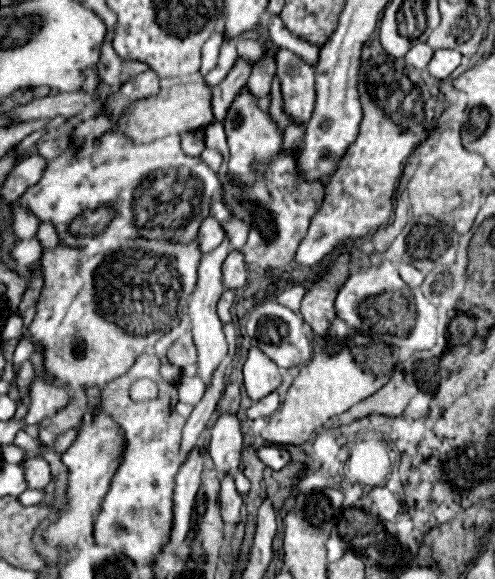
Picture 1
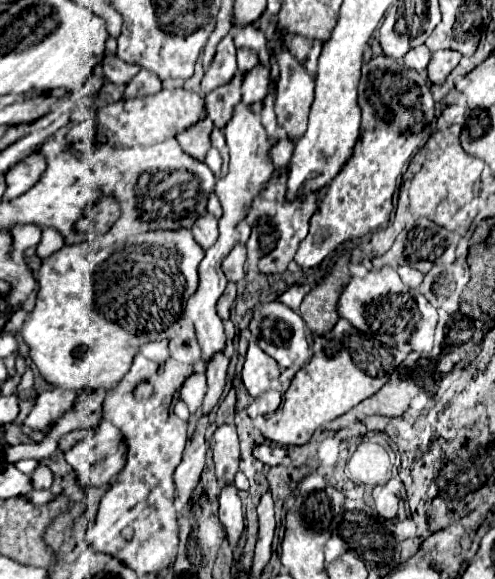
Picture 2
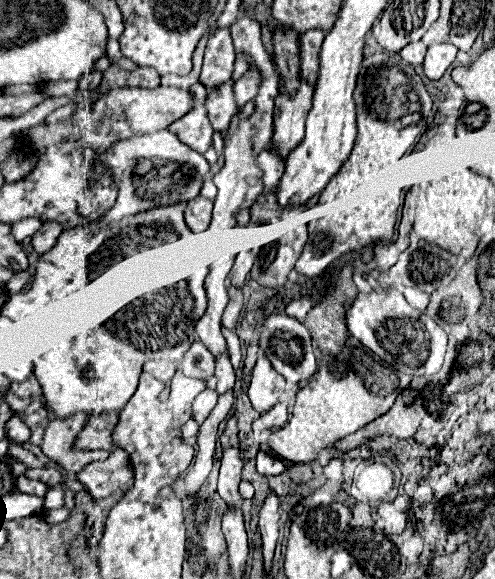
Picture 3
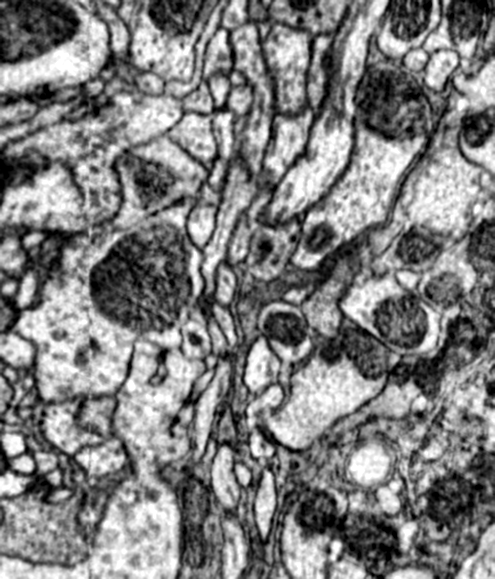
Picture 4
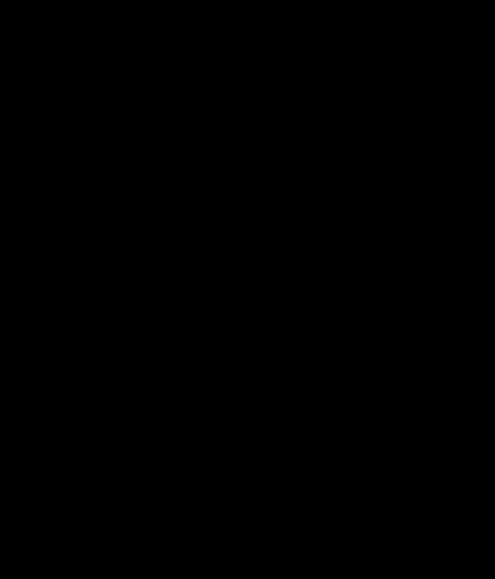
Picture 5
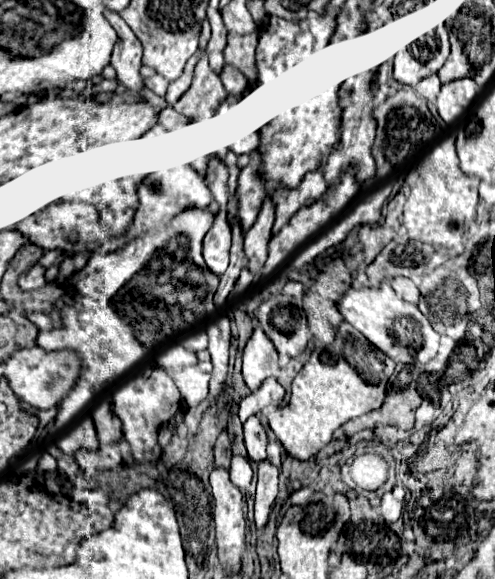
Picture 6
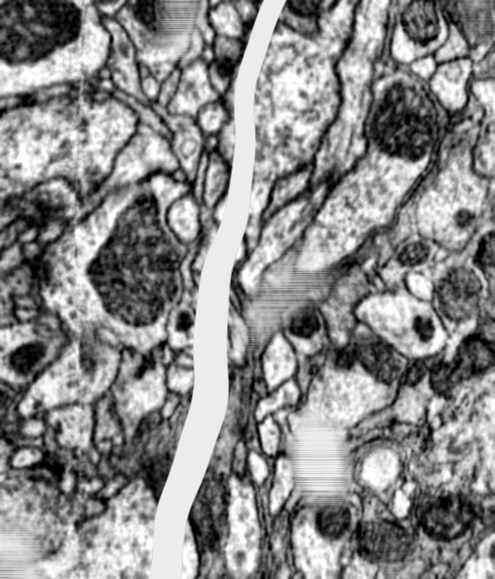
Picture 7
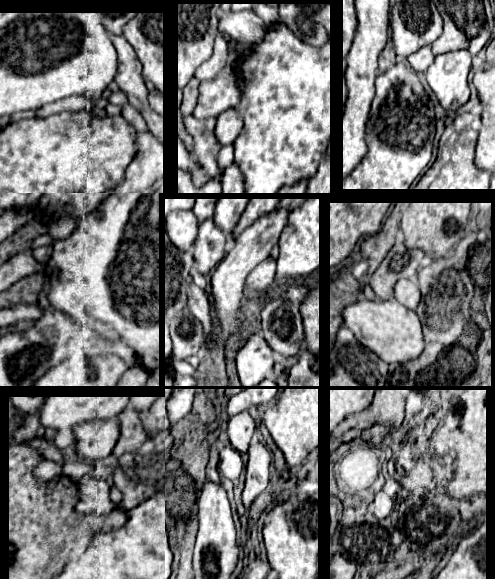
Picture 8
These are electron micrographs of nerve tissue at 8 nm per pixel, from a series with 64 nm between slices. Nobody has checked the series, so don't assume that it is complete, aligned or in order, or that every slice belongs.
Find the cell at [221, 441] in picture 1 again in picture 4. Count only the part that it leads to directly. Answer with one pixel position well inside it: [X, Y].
[226, 488]

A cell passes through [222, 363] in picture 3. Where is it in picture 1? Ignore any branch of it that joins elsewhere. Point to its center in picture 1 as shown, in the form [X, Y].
[204, 409]

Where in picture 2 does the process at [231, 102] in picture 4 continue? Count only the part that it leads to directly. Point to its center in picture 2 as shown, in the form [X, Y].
[255, 91]

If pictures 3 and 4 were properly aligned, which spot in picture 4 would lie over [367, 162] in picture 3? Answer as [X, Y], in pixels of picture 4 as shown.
[369, 169]

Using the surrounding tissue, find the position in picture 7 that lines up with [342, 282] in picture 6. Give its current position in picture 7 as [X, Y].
[357, 286]

